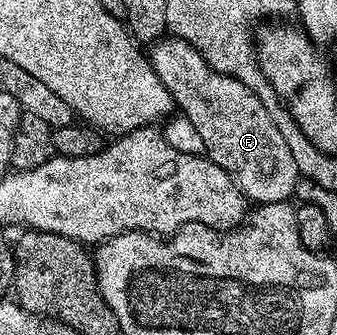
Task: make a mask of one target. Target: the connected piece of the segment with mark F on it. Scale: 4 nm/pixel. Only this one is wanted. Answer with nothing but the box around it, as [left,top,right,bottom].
[149,35,301,205]

